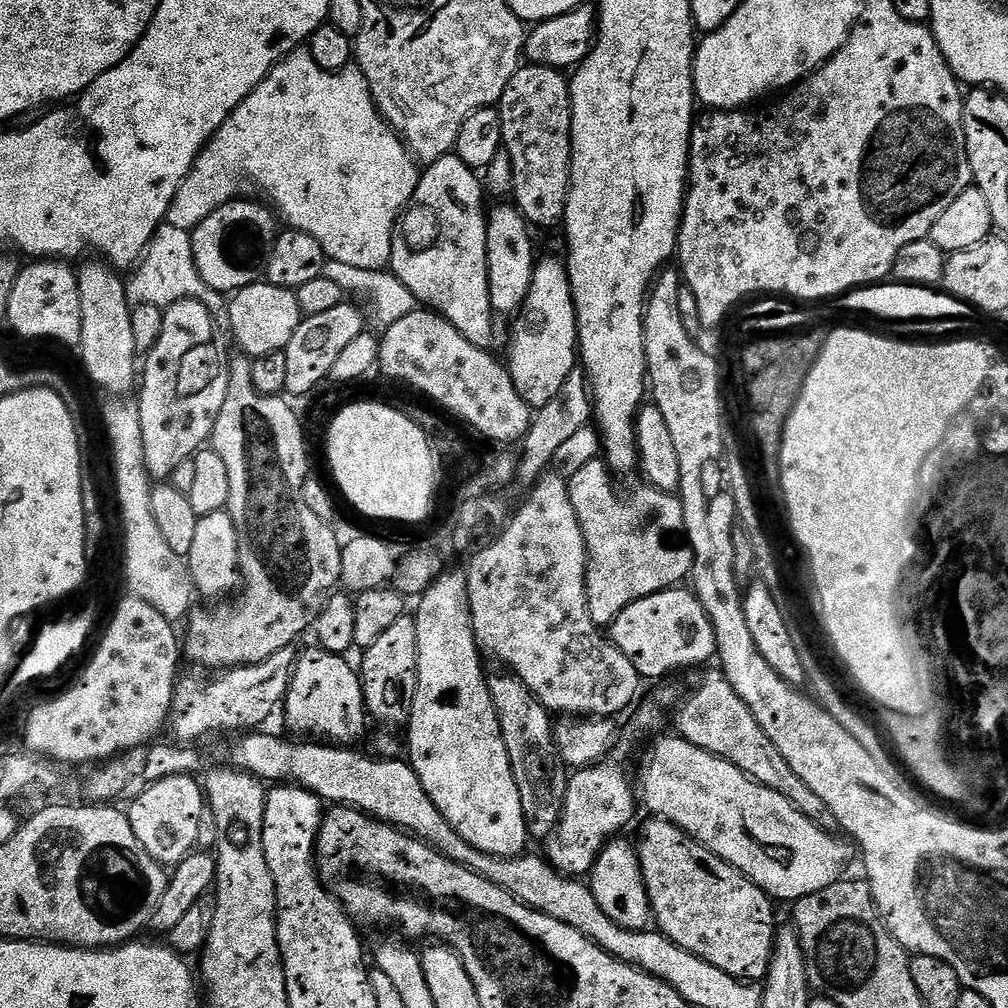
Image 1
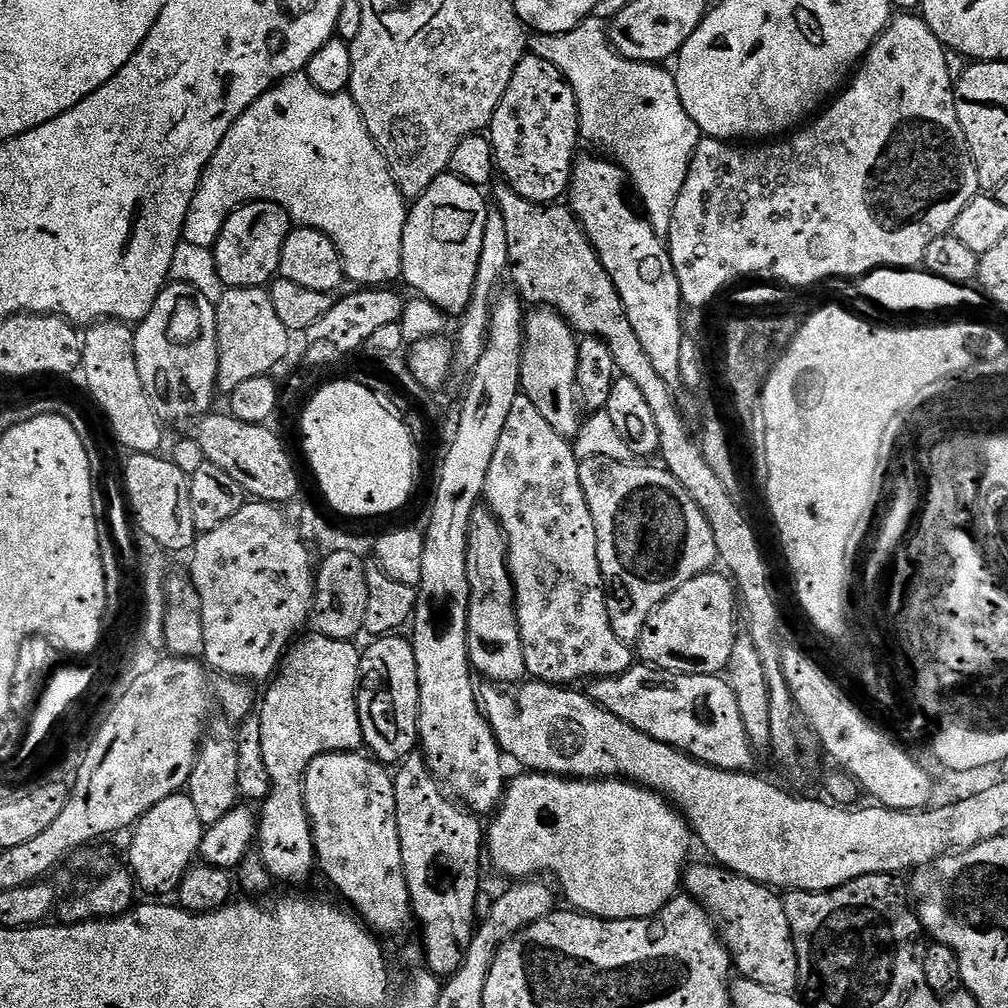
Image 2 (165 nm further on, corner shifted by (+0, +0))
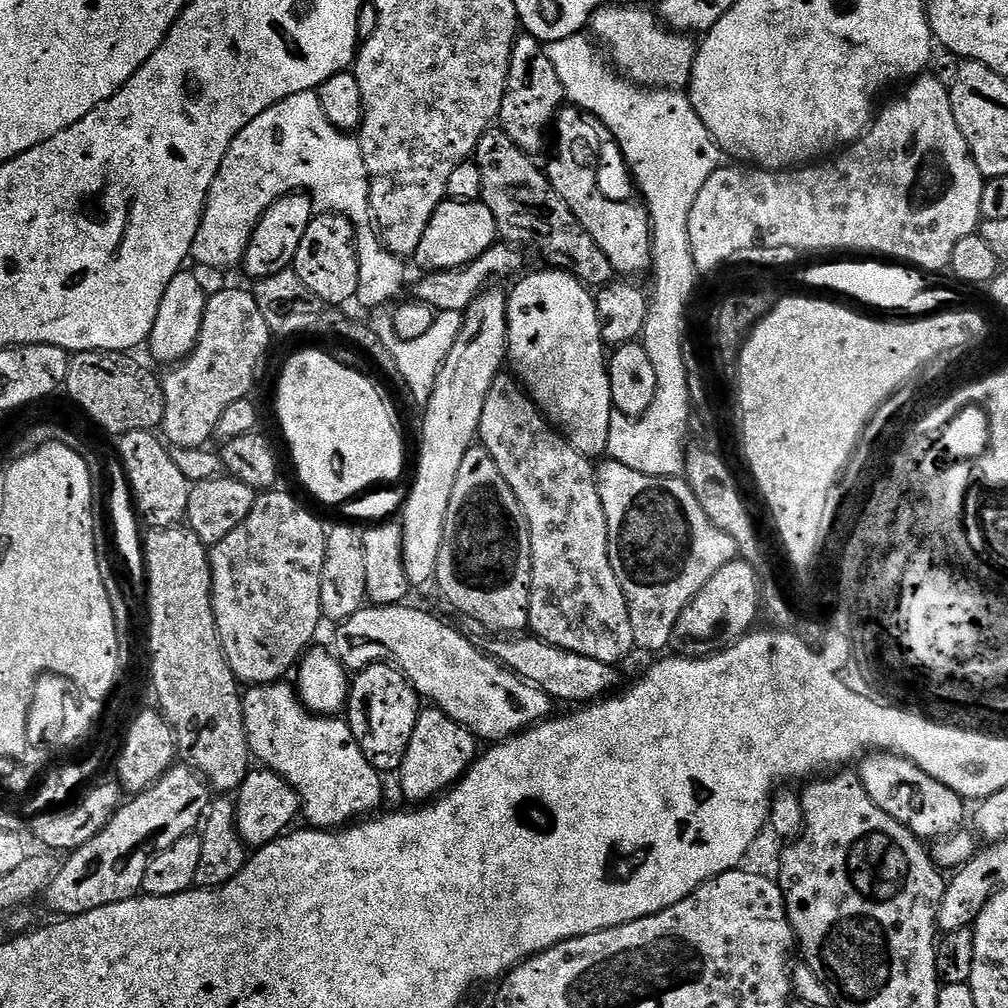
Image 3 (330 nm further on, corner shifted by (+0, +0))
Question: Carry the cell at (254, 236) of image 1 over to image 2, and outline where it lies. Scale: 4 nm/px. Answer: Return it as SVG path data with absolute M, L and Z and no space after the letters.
M253 200L234 209L226 218L222 230L216 239L216 265L218 278L222 278L225 289L230 288L264 288L271 285L274 277L280 270L282 246L286 246L286 238L293 230L293 222L288 211L269 200Z

